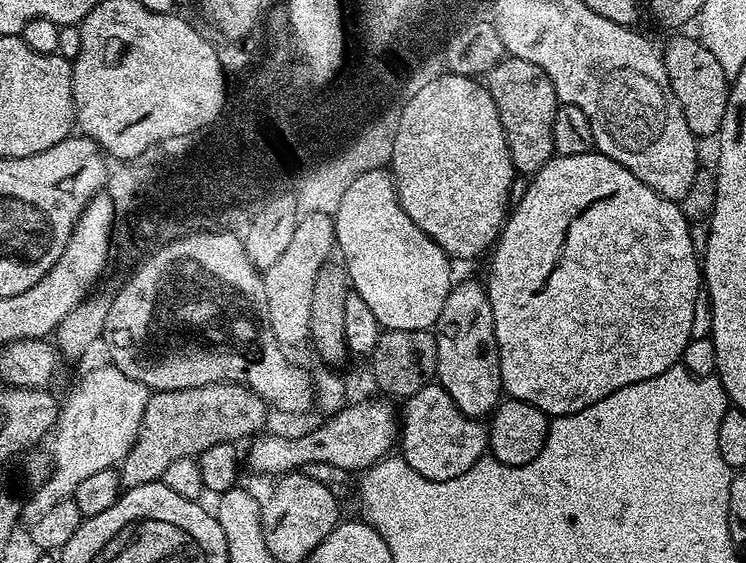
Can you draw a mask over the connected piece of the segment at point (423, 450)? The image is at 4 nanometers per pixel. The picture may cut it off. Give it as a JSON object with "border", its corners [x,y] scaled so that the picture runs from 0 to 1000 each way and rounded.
{"border":[[[588,680],[571,684],[566,693],[560,693],[560,700],[546,705],[540,718],[542,732],[539,725],[539,744],[534,753],[534,803],[544,822],[555,828],[560,842],[566,842],[566,849],[582,856],[614,849],[625,842],[625,835],[630,835],[630,828],[635,828],[635,821],[645,817],[655,801],[653,758],[642,744],[619,735],[619,728],[609,721],[609,707],[603,707],[603,700],[598,700],[598,693],[591,689]]]}

